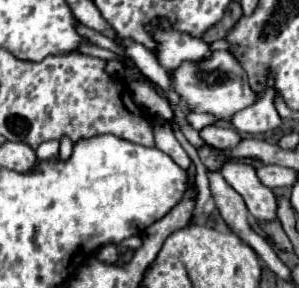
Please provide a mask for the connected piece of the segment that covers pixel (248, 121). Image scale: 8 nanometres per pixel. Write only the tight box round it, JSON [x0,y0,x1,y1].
[231,88,283,134]

